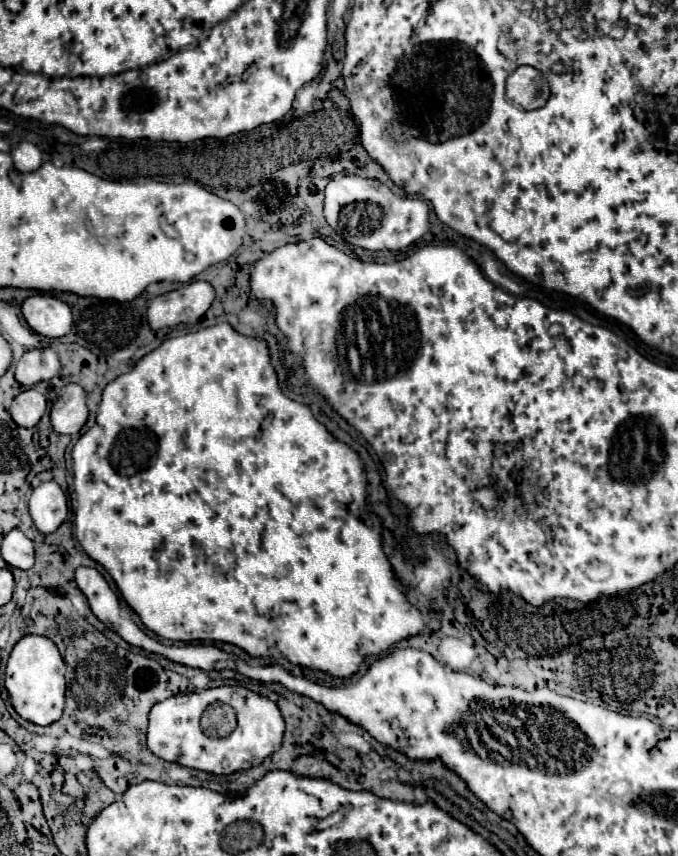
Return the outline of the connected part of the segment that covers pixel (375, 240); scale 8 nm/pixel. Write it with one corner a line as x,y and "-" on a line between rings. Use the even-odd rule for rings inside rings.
335,174
325,188
325,218
349,244
365,250
401,250
429,230
429,206
417,198
395,196
385,184
-
357,204
355,210
347,210
-
361,208
361,210
359,210

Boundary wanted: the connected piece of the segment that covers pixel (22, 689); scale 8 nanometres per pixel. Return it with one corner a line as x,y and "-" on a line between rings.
35,634
23,636
15,644
9,656
5,670
5,688
9,692
15,712
21,718
37,726
49,726
57,722
65,706
65,662
57,646
43,636
35,636

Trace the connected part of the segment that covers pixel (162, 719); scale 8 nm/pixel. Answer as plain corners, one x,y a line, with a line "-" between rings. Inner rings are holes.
221,686
177,694
155,704
149,714
147,746
155,756
187,768
209,774
233,774
259,766
267,756
279,750
283,742
283,730
285,722
275,702
241,686
-
207,702
225,702
225,724
231,738
219,738
219,742
211,742
211,738
205,738
203,730
199,730
199,714
203,714
203,706
207,706

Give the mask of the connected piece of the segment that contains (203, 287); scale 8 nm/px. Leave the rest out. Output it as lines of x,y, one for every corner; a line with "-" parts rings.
193,280
173,292
153,298
147,310
149,326
153,330
169,328
177,324
197,322
215,298
215,290
209,282

